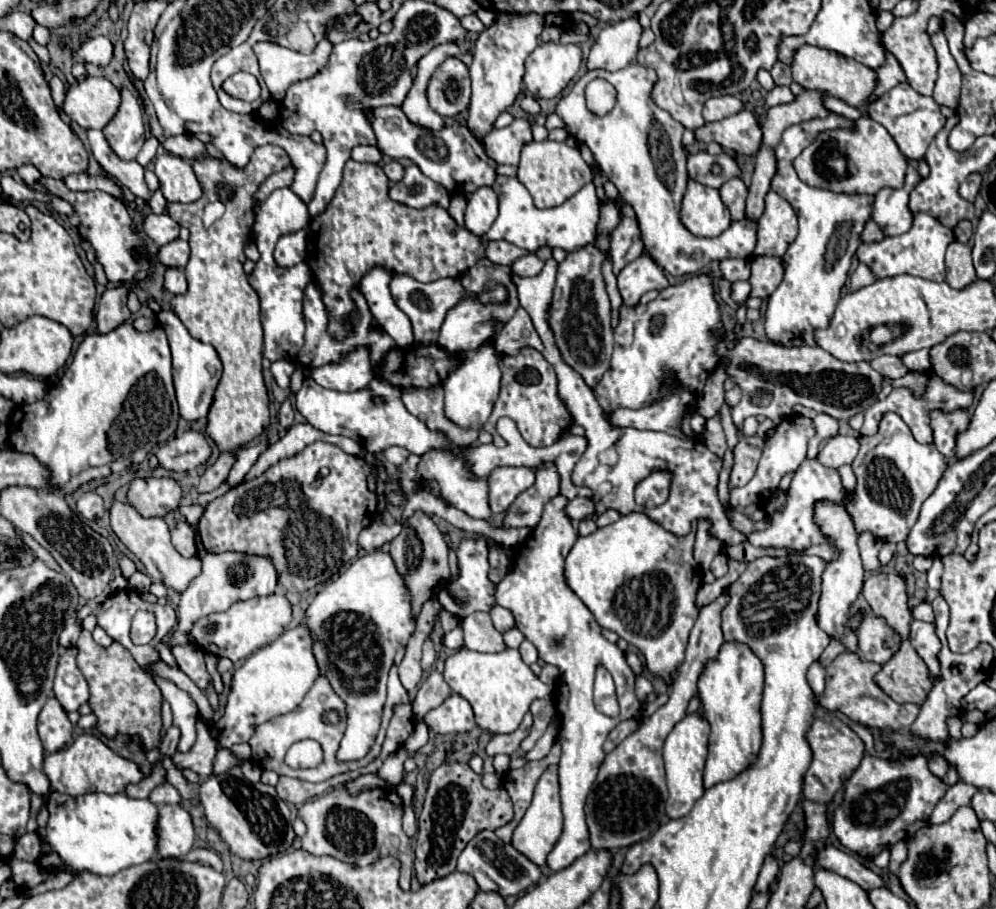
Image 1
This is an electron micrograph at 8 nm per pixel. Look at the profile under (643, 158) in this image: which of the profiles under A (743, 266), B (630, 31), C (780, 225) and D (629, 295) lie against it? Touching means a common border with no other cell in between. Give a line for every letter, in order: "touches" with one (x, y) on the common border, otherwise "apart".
A: touches (736, 257)
B: touches (611, 70)
C: touches (756, 238)
D: touches (655, 262)

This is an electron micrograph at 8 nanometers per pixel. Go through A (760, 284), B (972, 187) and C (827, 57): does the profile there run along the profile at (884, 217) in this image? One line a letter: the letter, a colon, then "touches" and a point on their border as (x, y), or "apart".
A: apart
B: apart
C: apart

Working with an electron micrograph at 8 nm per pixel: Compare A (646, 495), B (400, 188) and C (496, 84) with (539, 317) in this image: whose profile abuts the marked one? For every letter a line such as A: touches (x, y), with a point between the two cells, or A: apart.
A: touches (646, 478)
B: apart
C: apart

